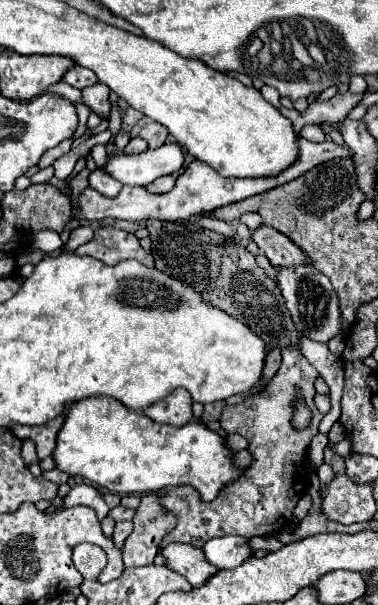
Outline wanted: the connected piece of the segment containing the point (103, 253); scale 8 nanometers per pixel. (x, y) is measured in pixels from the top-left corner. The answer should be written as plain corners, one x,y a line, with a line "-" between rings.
104,226
94,232
94,238
76,250
78,256
92,256
104,264
118,264
122,260
140,260
146,266
154,266
154,258
140,246
140,240
124,230

